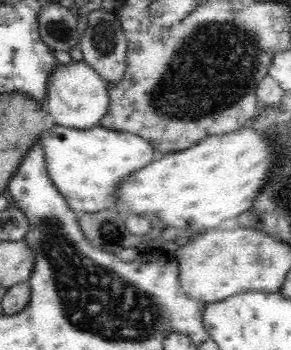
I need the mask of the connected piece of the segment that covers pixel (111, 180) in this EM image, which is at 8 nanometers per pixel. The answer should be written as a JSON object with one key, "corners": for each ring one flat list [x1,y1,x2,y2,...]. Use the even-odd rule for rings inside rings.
{"corners":[[55,124,45,130,40,140,51,183,77,217,115,208,120,183,157,157,149,142,140,136,107,129,100,124,81,131]]}

